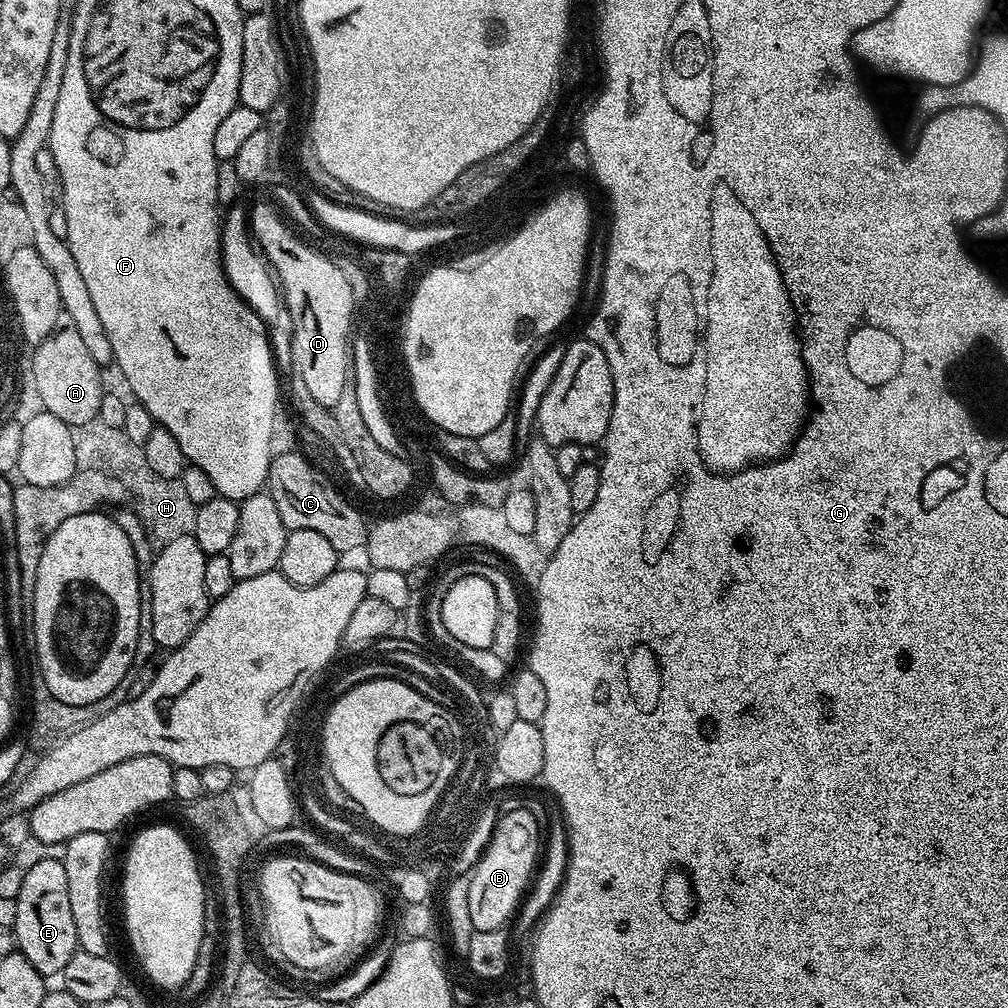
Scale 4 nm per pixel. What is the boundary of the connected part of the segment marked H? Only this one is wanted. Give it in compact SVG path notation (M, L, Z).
M97 418L79 425L73 431L72 437L77 469L81 472L102 470L102 474L110 474L110 478L118 478L118 482L126 486L134 504L136 500L135 511L153 541L167 542L174 538L192 535L197 504L190 502L190 497L187 496L186 490L182 490L179 480L158 478L158 474L150 470L143 447L130 442L123 428L106 426L106 422Z

